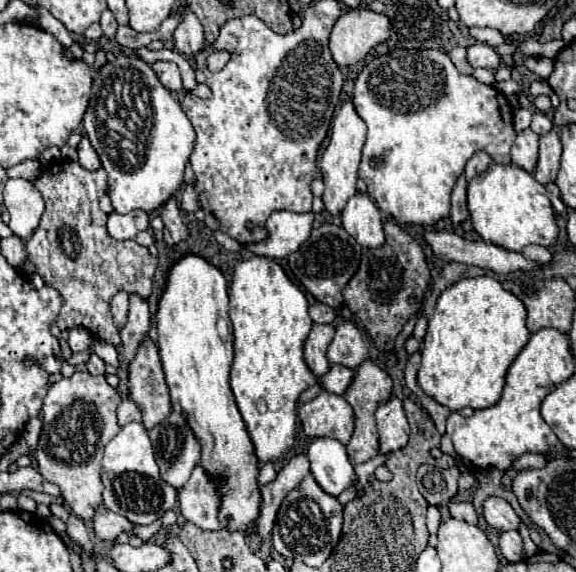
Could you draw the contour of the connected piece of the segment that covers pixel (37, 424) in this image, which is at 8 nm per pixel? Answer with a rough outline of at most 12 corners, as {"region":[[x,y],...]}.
{"region":[[32,418],[25,426],[22,437],[30,452],[36,449],[42,421]]}

